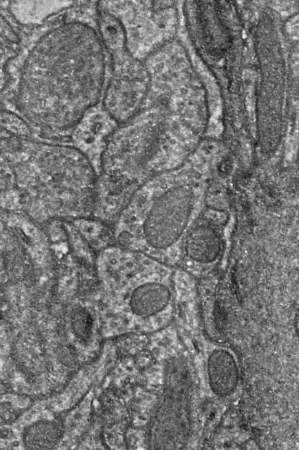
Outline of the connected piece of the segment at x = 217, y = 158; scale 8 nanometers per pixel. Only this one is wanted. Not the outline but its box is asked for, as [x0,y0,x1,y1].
[113,138,230,266]

